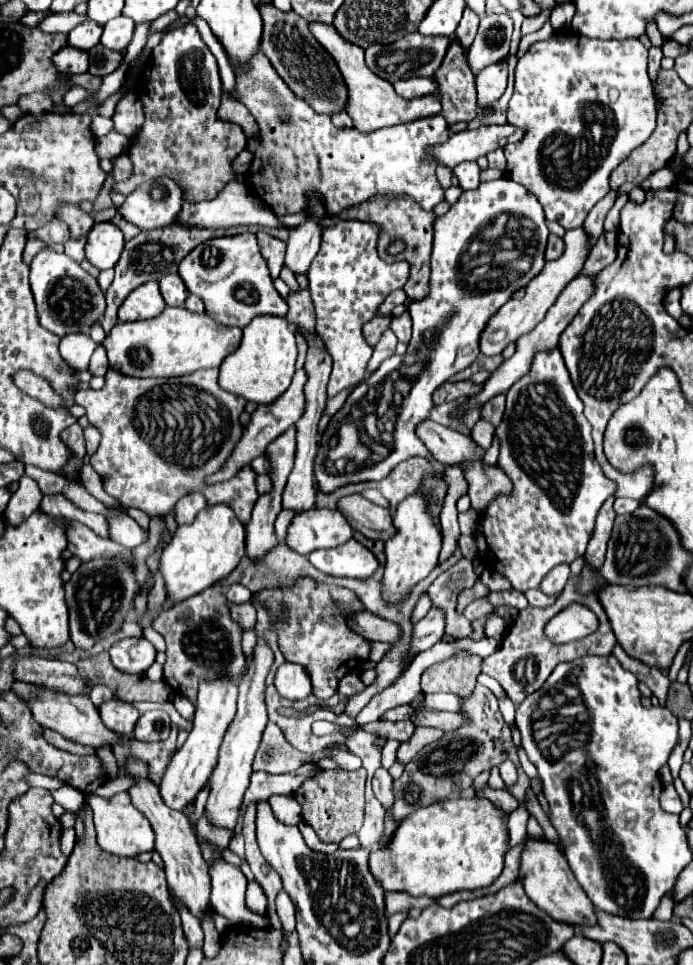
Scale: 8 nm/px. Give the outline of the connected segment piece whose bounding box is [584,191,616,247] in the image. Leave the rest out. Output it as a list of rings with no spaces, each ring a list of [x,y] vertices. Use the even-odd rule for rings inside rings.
[[[610,191],[610,193],[606,195],[606,199],[598,201],[596,207],[594,207],[594,211],[590,211],[590,215],[586,217],[586,221],[584,221],[584,231],[586,231],[588,239],[590,239],[590,247],[594,247],[594,245],[598,243],[600,235],[604,233],[602,223],[604,223],[604,217],[606,217],[608,209],[614,205],[614,201],[616,201],[616,191]]]

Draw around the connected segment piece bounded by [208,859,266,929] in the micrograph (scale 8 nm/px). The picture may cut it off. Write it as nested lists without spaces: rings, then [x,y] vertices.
[[[214,861],[208,865],[210,875],[210,907],[226,917],[234,925],[246,925],[246,927],[264,927],[266,919],[264,915],[256,915],[248,911],[244,905],[244,891],[246,891],[246,877],[244,873],[226,863],[226,861]]]

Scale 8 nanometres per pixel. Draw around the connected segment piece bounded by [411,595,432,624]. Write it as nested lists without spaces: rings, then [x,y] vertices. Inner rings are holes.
[[[423,595],[413,610],[411,618],[412,623],[416,624],[420,619],[422,619],[430,610],[431,605],[429,596]]]

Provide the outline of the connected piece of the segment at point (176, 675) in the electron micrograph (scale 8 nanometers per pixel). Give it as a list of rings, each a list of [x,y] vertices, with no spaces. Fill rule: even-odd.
[[[220,581],[202,591],[202,595],[194,595],[194,599],[186,599],[186,603],[178,603],[162,611],[152,627],[166,639],[168,659],[164,663],[164,681],[192,703],[196,703],[200,681],[214,681],[222,677],[234,681],[246,667],[242,629],[230,619],[228,599]]]

